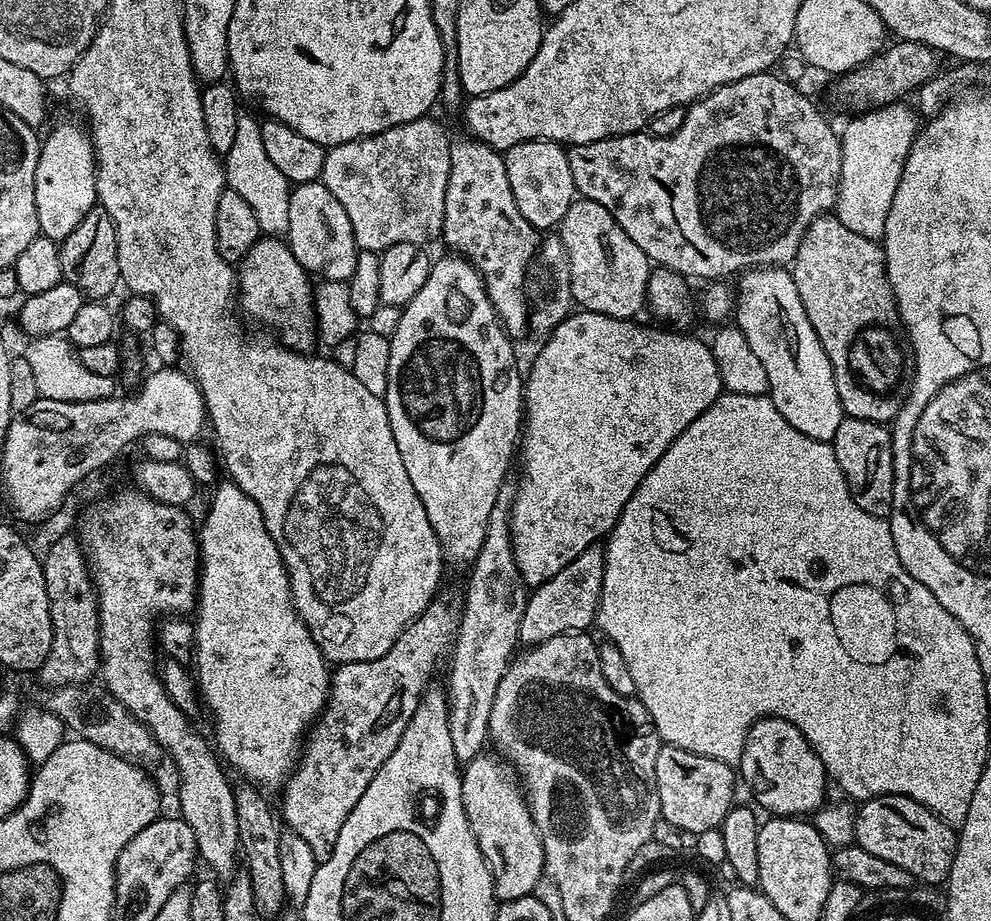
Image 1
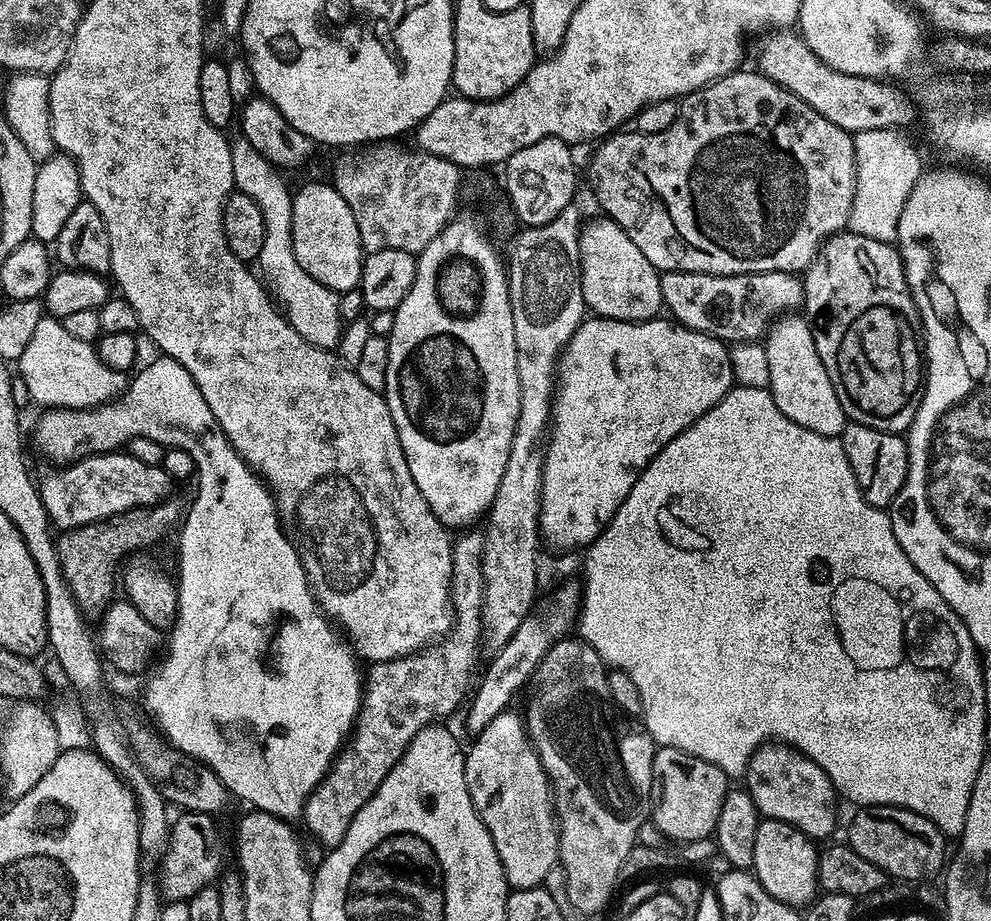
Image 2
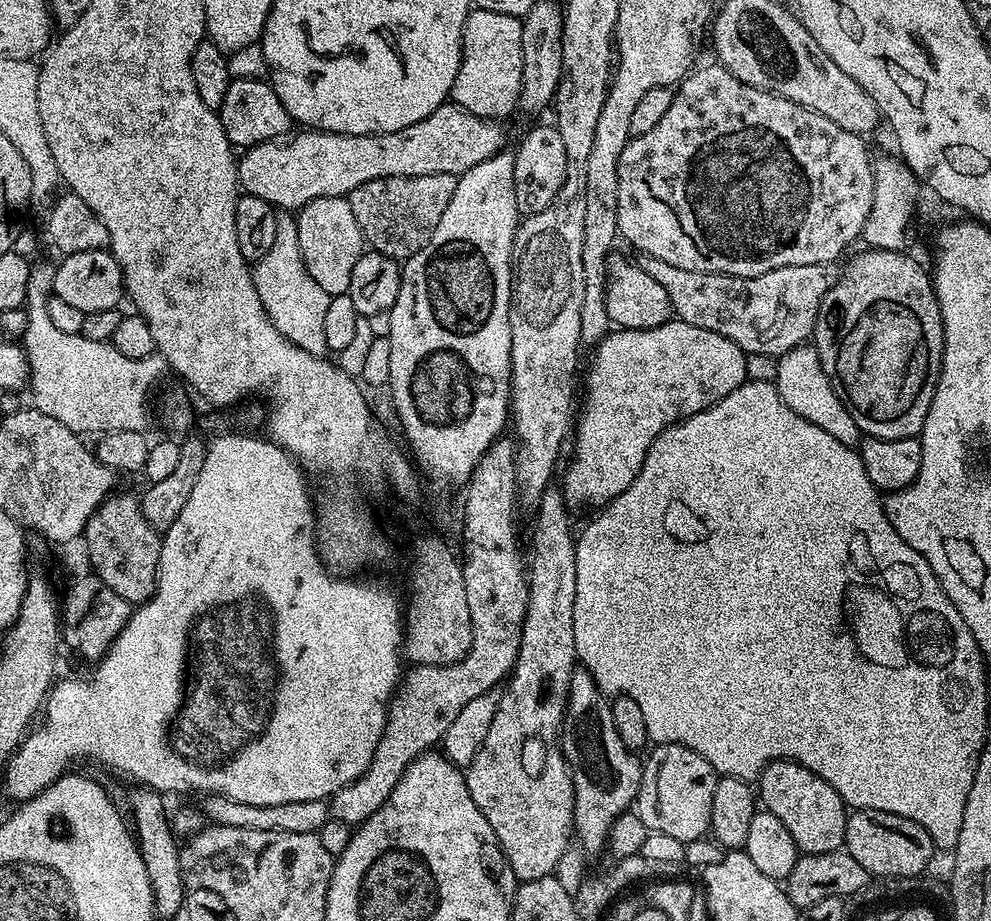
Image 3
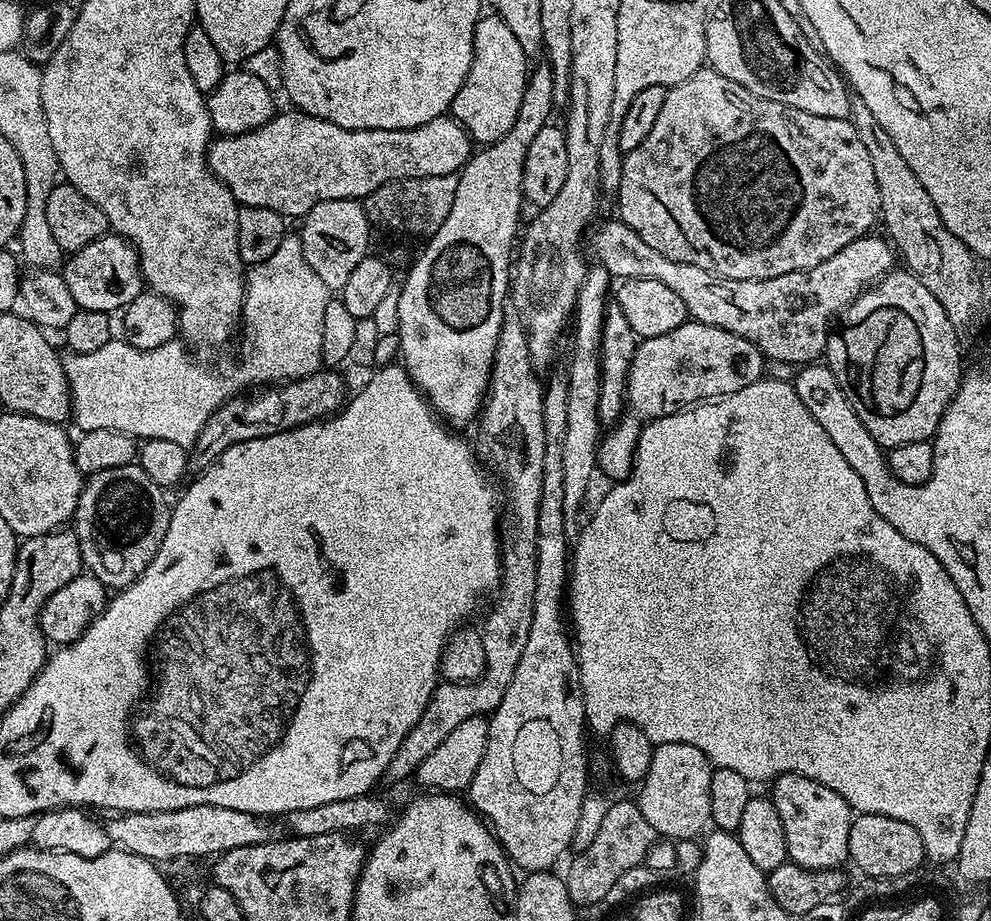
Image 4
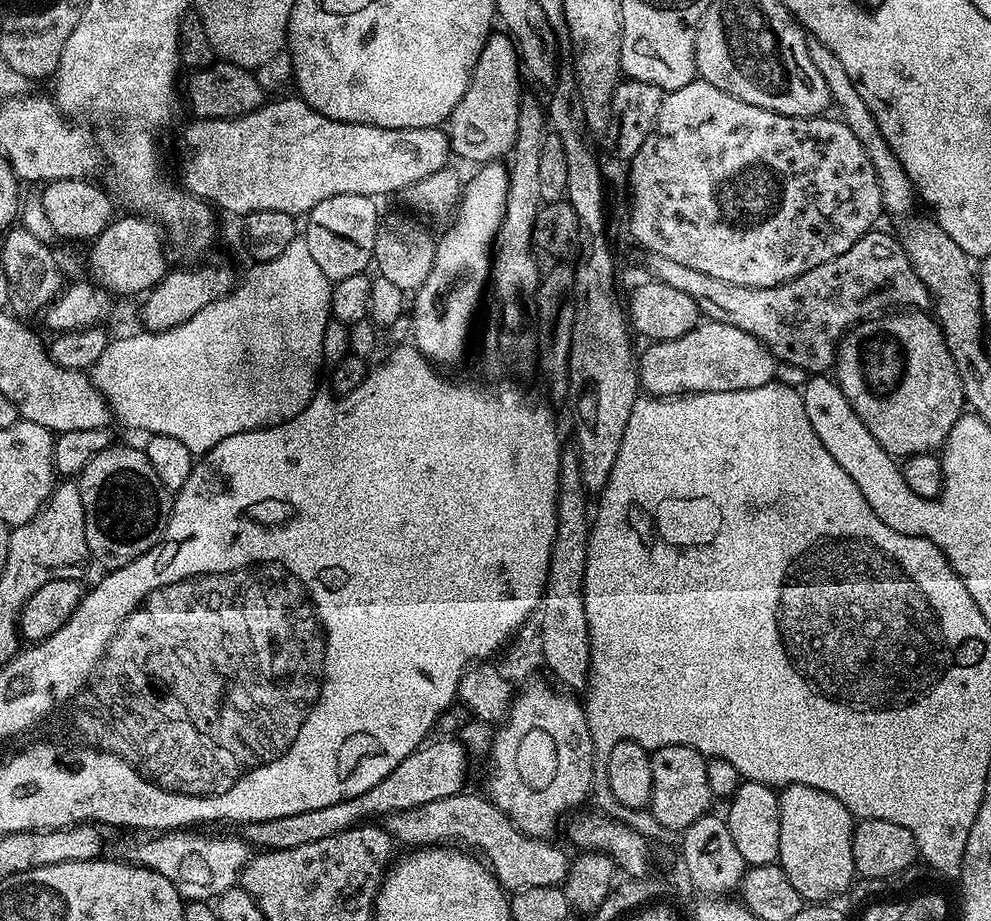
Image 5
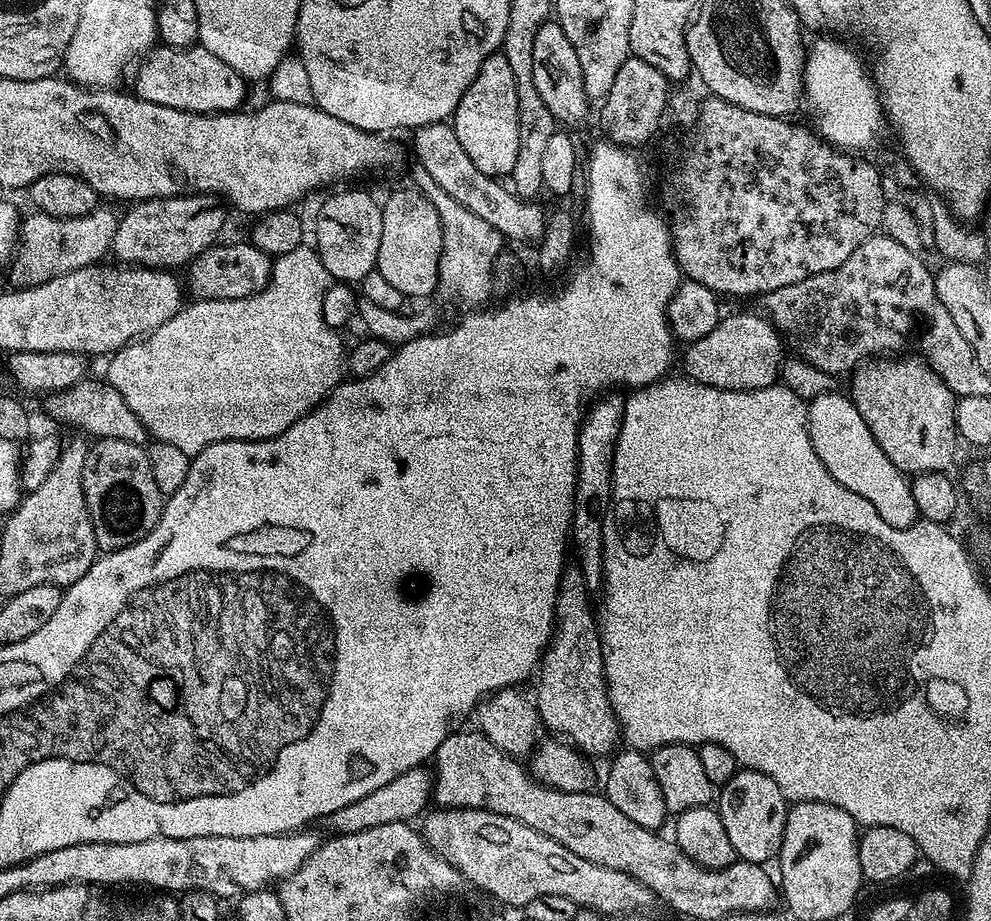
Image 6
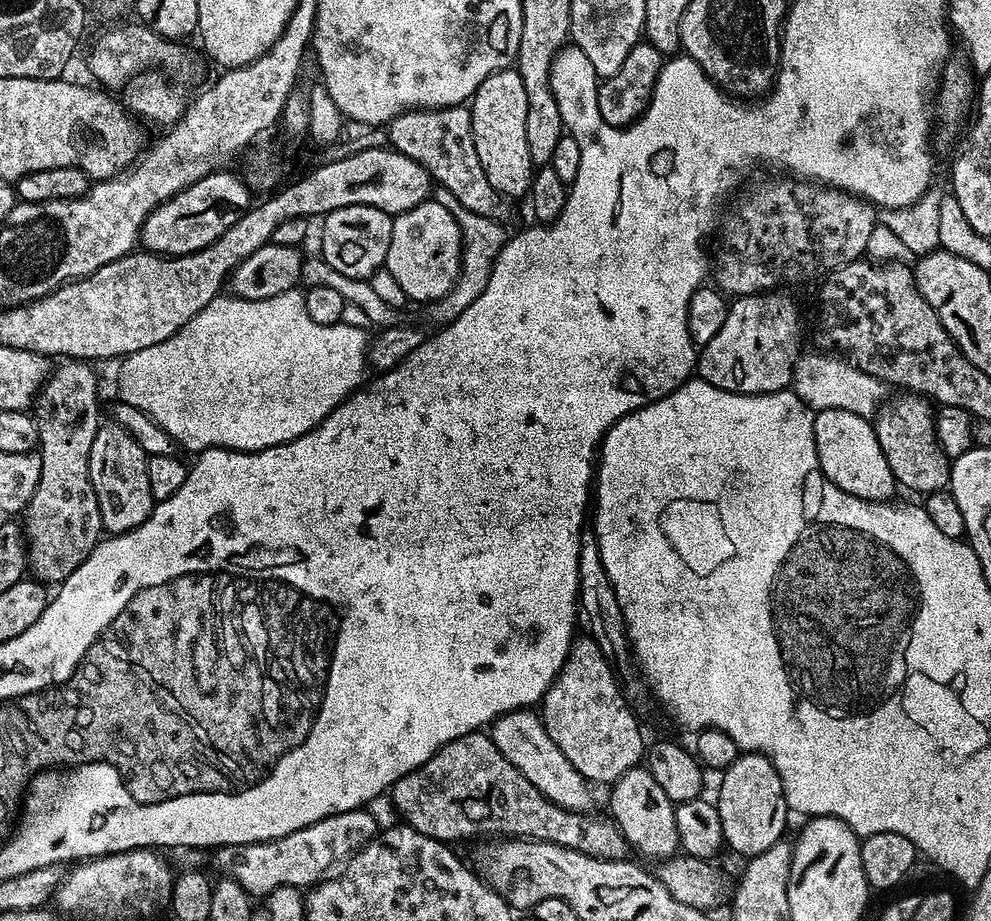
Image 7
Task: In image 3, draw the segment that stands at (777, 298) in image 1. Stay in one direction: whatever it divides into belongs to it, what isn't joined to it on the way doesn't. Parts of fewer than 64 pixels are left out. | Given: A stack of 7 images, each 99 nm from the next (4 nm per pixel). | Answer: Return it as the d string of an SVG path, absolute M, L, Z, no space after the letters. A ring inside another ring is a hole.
M801 346L790 350L784 356L779 357L775 386L783 395L786 406L794 410L794 414L802 414L814 426L822 426L826 434L831 434L843 445L855 447L861 439L860 428L850 417L850 412L841 404L841 400L832 387L832 379L822 370L820 355L815 347Z

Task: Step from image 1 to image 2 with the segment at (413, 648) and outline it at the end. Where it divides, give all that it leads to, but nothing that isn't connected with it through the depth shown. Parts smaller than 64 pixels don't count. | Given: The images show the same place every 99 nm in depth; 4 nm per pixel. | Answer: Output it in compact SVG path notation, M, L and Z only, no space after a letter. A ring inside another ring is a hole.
M476 530L461 531L452 542L452 631L439 642L428 645L426 650L372 664L369 672L367 669L364 699L356 715L350 743L333 760L318 787L308 795L302 821L325 844L325 849L336 848L338 842L346 838L354 814L358 814L378 786L382 786L382 778L386 778L398 758L402 758L414 734L430 723L443 721L443 716L465 703L473 687L472 671L482 649L484 627L484 534L480 530L472 531Z

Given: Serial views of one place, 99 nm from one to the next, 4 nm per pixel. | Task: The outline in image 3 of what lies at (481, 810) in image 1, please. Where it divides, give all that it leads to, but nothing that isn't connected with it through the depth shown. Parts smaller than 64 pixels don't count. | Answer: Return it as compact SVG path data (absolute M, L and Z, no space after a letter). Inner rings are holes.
M553 482L549 484L548 489L542 494L540 503L534 509L534 515L536 515L536 521L532 524L532 556L530 552L530 559L526 564L528 574L528 605L524 615L522 642L518 650L516 666L512 669L510 677L506 682L508 692L506 690L500 692L498 710L494 714L494 722L490 722L490 731L486 733L486 742L482 742L482 750L478 750L474 762L469 764L466 769L470 798L474 798L474 806L478 806L478 810L482 810L482 814L490 822L490 826L500 843L500 848L504 852L504 857L510 862L517 881L520 882L553 875L558 866L559 858L567 850L574 836L574 786L572 785L570 765L560 753L558 737L560 735L560 727L564 721L564 712L568 708L568 687L572 681L573 671L578 664L576 647L574 646L574 590L578 587L578 562L576 561L576 536L574 535L574 528L572 532L572 520L568 517L570 509L564 501L564 489L559 483Z

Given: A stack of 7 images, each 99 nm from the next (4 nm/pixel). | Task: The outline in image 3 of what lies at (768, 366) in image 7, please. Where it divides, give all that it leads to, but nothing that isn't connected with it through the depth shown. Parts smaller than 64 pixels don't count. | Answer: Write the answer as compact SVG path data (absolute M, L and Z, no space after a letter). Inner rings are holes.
M679 318L646 330L621 328L609 331L595 345L593 352L596 353L588 364L588 378L582 382L584 409L581 412L579 409L574 424L576 453L562 479L564 501L572 510L596 510L622 494L642 470L642 462L658 434L665 432L670 425L681 424L686 418L714 406L749 379L748 356L734 342L730 342L730 338L722 338L722 334L714 334L714 330L702 330L702 326L690 326L690 322Z

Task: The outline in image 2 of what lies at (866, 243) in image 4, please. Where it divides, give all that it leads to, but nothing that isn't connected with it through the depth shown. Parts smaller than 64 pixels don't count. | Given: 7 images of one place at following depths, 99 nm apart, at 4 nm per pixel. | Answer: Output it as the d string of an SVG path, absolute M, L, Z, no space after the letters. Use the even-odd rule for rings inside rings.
M660 272L660 285L664 299L663 307L671 319L675 320L677 324L684 324L690 330L710 332L725 342L763 341L778 318L785 314L795 313L797 311L795 308L799 309L804 303L804 281L799 275L790 272L747 272L745 276L719 276L718 274L702 274L701 272Z

